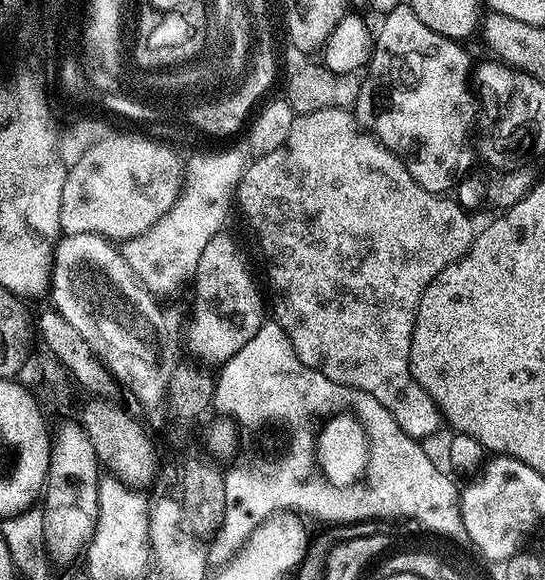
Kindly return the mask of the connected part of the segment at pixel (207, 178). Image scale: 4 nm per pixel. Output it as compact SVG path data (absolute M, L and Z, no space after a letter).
M237 147L222 149L219 153L196 154L185 164L184 188L177 203L153 228L130 241L121 242L120 248L128 267L132 267L151 293L174 293L186 280L195 276L204 247L210 239L223 232L222 224L232 207L247 164L248 158L240 155Z

